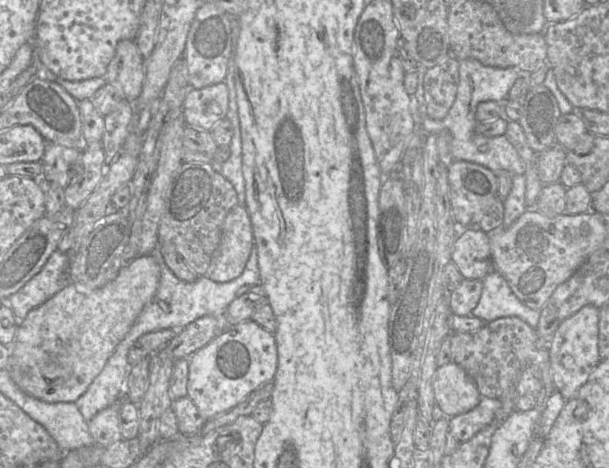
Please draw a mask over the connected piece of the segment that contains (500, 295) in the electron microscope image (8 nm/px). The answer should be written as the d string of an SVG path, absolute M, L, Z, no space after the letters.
M492 269L482 280L481 296L471 313L472 316L484 322L503 317L519 317L532 328L536 328L540 310L524 305L499 272Z

